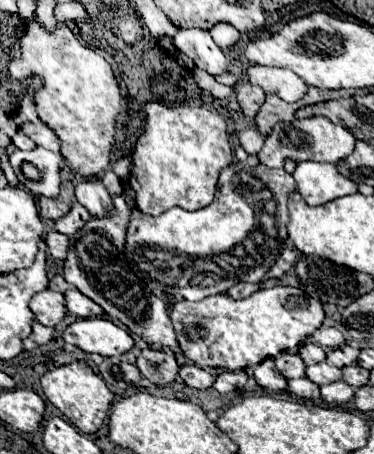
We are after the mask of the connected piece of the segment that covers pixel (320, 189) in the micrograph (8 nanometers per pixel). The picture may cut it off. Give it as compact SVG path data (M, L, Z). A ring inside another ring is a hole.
M300 162L294 170L294 180L300 196L310 206L320 206L330 200L336 200L340 196L356 194L358 186L342 176L336 168L336 164L324 164L324 162Z

